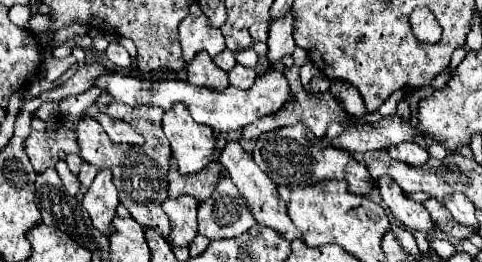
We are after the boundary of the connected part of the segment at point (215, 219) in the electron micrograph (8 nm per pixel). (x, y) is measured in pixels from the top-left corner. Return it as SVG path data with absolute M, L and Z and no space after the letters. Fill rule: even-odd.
M227 175L221 177L213 195L199 205L197 219L197 233L207 237L209 241L239 237L255 225L249 207L245 205L243 197Z

